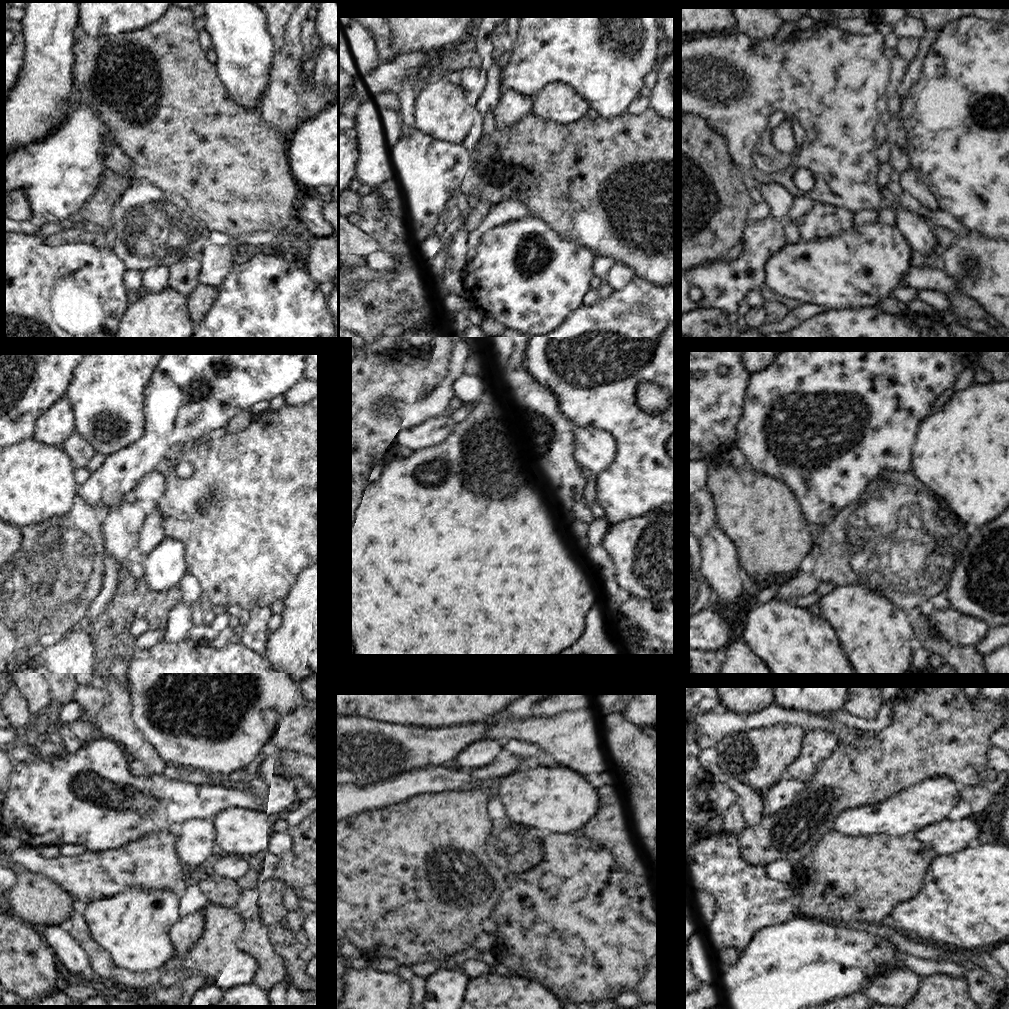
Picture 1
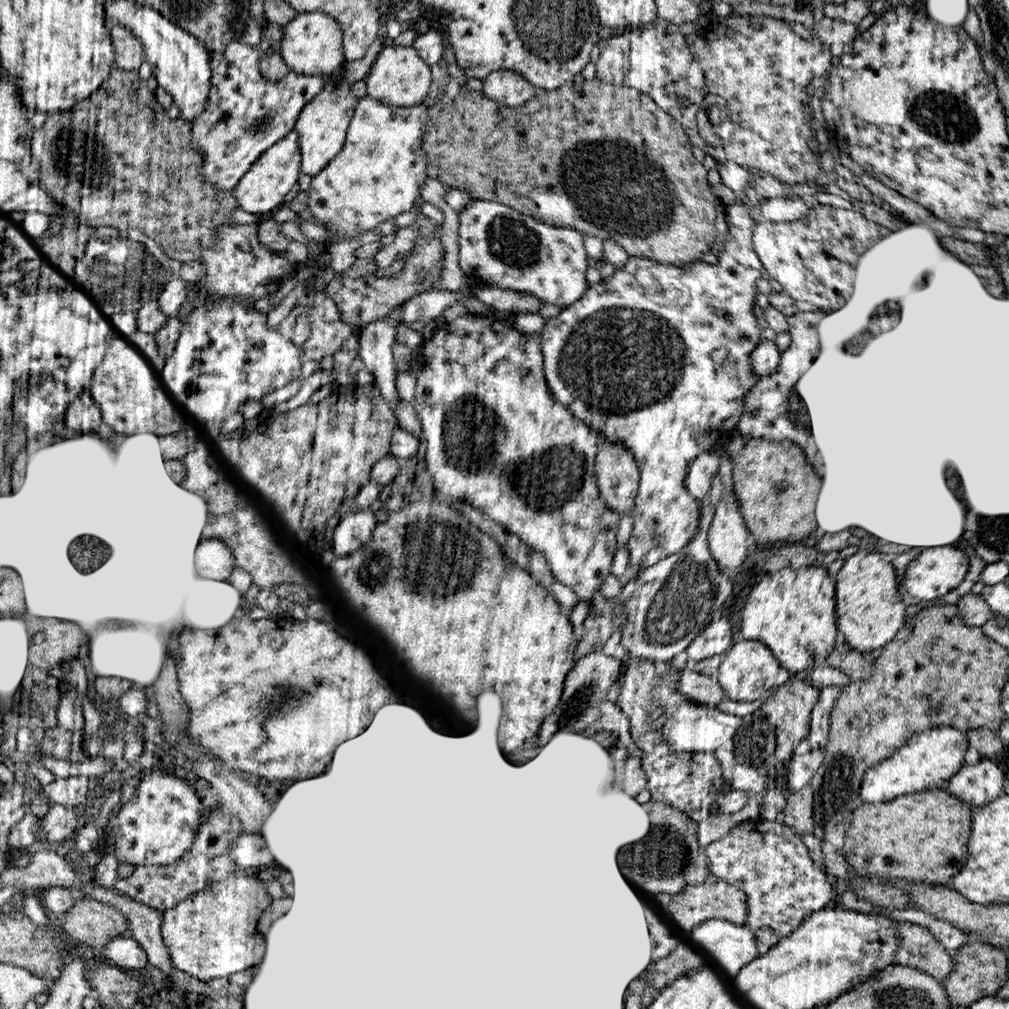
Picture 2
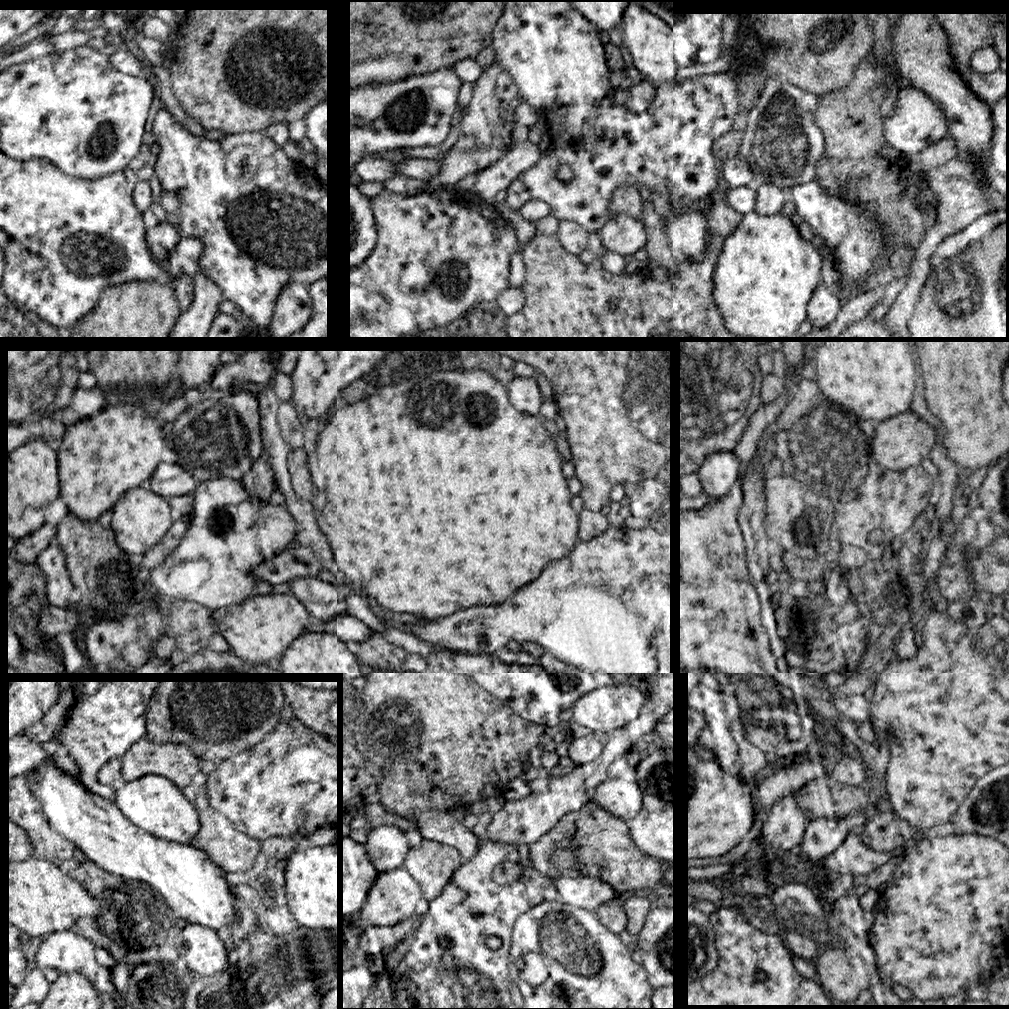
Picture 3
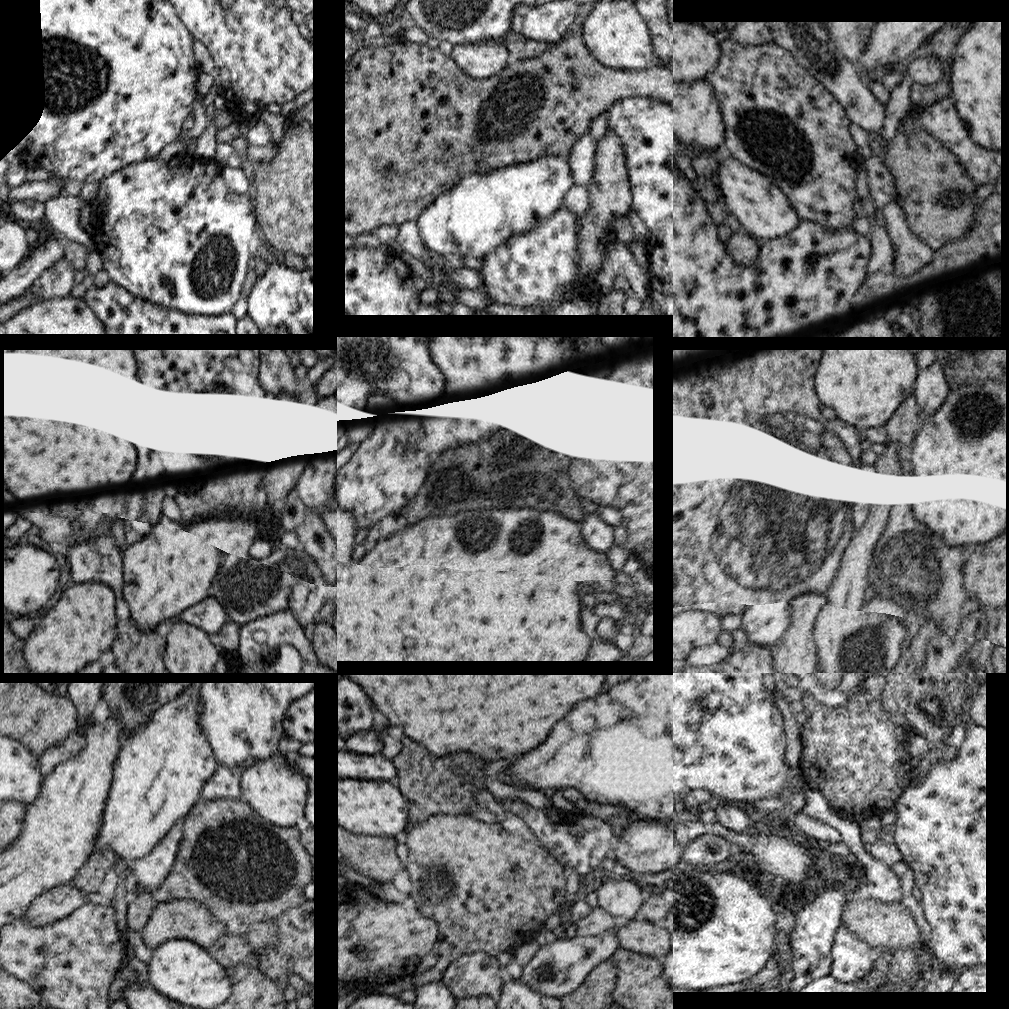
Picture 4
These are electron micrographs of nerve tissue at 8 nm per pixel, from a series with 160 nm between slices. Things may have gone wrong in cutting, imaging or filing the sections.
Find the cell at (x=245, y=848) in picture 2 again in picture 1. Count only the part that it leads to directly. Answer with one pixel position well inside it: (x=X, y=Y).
(x=196, y=842)

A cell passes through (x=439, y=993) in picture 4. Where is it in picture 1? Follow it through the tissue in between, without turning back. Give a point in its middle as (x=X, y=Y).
(x=445, y=993)

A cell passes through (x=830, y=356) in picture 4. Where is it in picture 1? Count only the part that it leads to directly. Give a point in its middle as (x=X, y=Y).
(x=109, y=391)

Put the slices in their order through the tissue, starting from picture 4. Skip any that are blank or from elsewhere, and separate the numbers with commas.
4, 3, 2, 1

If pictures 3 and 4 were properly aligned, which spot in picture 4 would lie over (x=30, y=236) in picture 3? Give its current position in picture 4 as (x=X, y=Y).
(x=168, y=379)

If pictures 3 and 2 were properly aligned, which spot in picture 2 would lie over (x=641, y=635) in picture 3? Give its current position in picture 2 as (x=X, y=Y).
(x=269, y=727)

